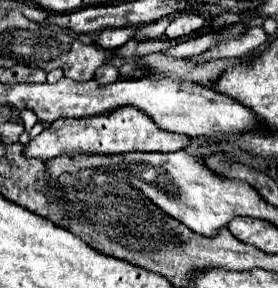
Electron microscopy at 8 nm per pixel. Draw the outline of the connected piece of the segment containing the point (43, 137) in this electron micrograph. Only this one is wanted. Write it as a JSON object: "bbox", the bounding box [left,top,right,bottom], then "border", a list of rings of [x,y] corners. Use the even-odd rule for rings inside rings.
{"bbox":[25,106,191,160],"border":[[[123,106],[107,114],[89,116],[81,120],[59,118],[45,126],[45,130],[25,146],[25,156],[49,160],[63,152],[87,152],[87,154],[121,154],[121,152],[177,152],[191,142],[185,134],[175,134],[159,128],[145,112]]]}

